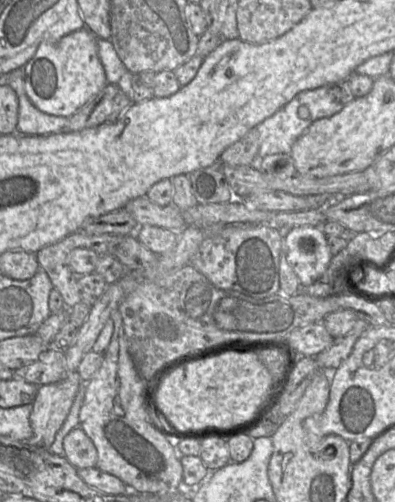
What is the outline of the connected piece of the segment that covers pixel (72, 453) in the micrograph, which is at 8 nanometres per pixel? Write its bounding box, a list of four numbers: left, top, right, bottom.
[63,426,96,469]

